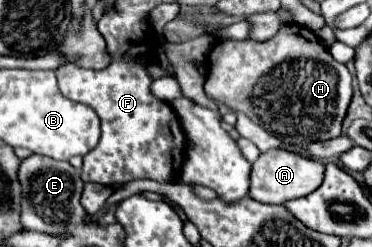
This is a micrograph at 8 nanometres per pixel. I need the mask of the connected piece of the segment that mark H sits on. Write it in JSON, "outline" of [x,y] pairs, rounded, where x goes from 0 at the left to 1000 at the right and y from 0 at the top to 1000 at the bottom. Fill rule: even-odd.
{"outline":[[[763,93],[753,101],[753,126],[710,174],[667,158],[661,166],[591,158],[591,174],[565,206],[554,255],[559,312],[548,336],[548,377],[575,409],[613,425],[629,457],[651,449],[661,474],[672,474],[677,498],[753,555],[769,587],[817,595],[828,579],[876,571],[914,547],[919,482],[930,466],[946,393],[946,304],[930,279],[930,263],[892,239],[892,223],[876,206],[876,190],[839,126],[806,101],[796,101],[790,117],[790,101]]]}

